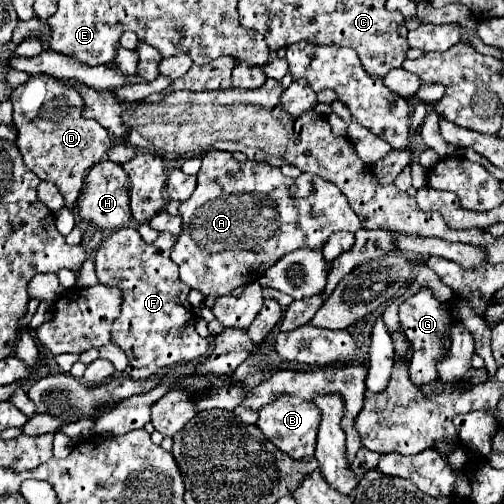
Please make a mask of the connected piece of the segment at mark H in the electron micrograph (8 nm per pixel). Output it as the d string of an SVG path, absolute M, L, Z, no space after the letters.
M103 160L95 164L87 174L87 184L81 198L77 200L77 210L81 220L89 220L95 226L127 226L131 220L129 210L129 180L119 164Z

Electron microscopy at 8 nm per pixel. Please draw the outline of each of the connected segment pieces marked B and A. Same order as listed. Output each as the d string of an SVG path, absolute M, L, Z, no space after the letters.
M277 396L275 402L263 406L257 410L259 420L257 428L271 440L283 454L299 460L303 456L313 456L315 452L315 436L317 436L317 426L321 422L321 412L313 402L299 400L299 396Z
M209 150L203 156L203 164L197 174L197 188L191 198L181 204L179 212L183 216L183 234L171 250L171 260L179 266L181 280L191 290L199 290L205 298L231 294L237 286L257 282L267 268L297 248L319 250L333 232L357 232L361 228L357 214L335 184L311 174L301 174L293 180L267 162L239 162L231 152L221 150Z

